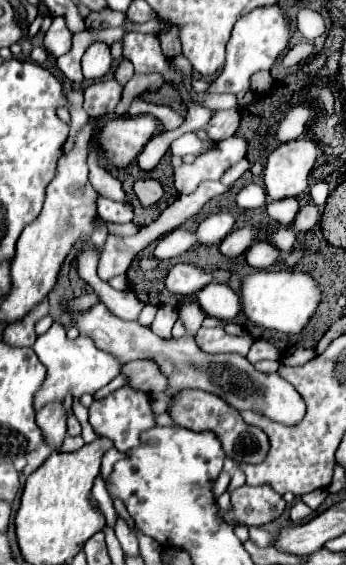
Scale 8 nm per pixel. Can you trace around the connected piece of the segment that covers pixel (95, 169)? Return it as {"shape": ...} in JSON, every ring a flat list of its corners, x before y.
{"shape":[[91,147,89,149,87,165,89,165,89,181,99,193,103,193,115,201,125,201,125,193,121,189,119,179,111,177,109,171,101,165,99,151,96,148]]}

